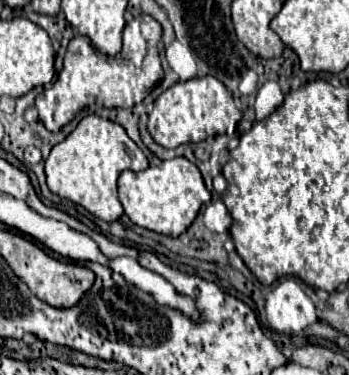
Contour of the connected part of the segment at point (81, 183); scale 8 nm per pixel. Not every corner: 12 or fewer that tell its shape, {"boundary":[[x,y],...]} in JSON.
{"boundary":[[87,115],[51,149],[51,193],[117,221],[117,177],[147,157]]}

